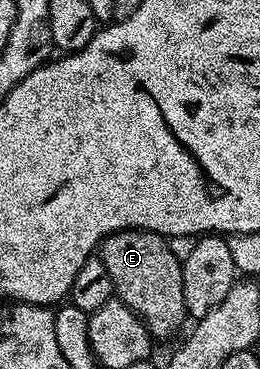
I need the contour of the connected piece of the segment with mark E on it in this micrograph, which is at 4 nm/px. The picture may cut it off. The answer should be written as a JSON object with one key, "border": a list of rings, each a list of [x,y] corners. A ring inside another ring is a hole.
{"border":[[[124,230],[101,241],[99,256],[111,276],[116,301],[127,304],[141,317],[153,340],[169,338],[187,322],[183,300],[182,259],[176,258],[170,243],[149,230]]]}

